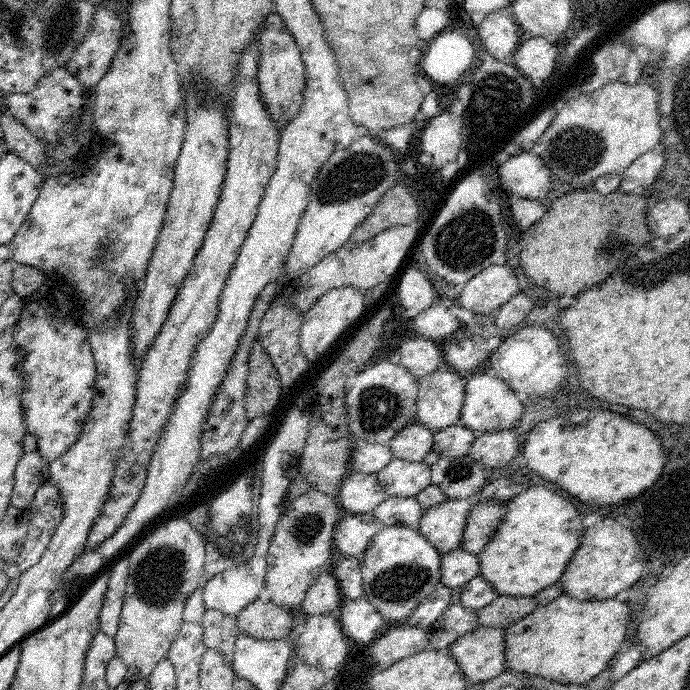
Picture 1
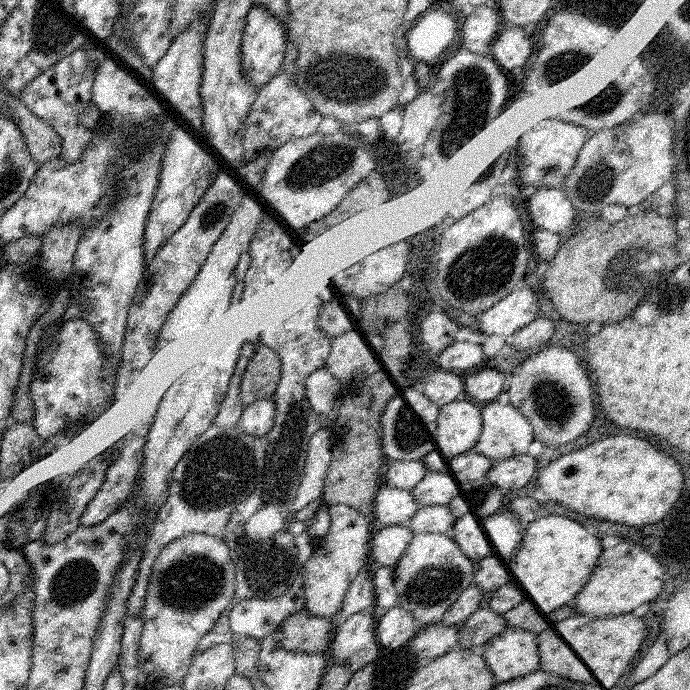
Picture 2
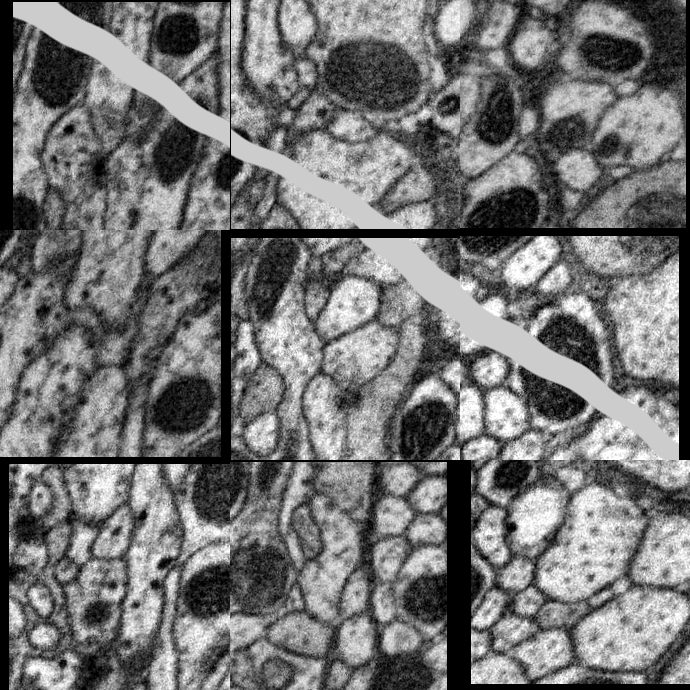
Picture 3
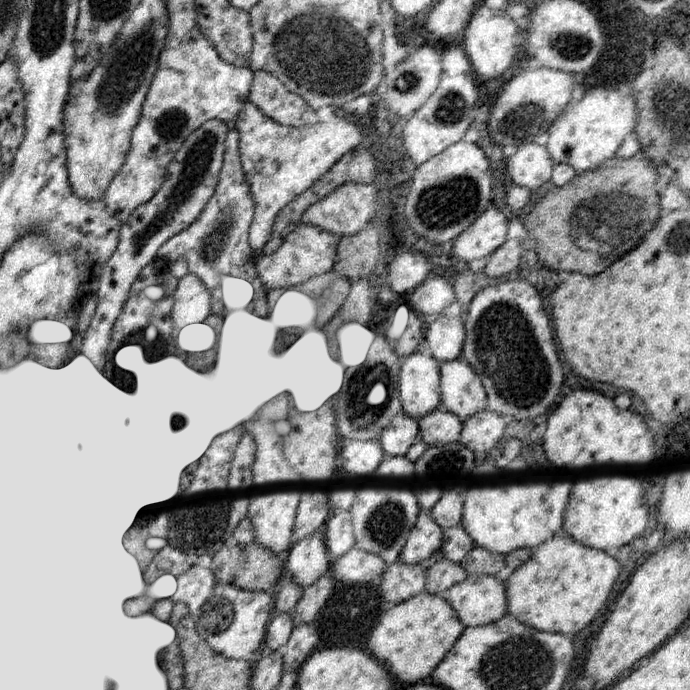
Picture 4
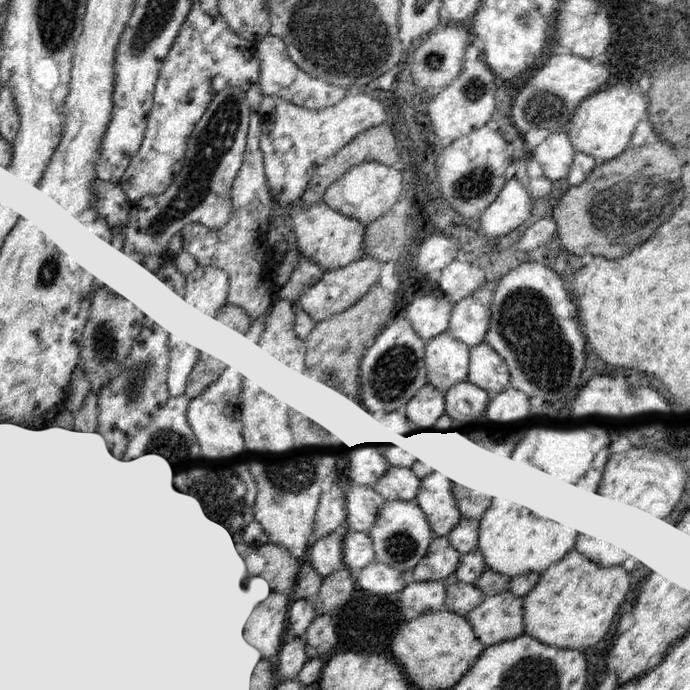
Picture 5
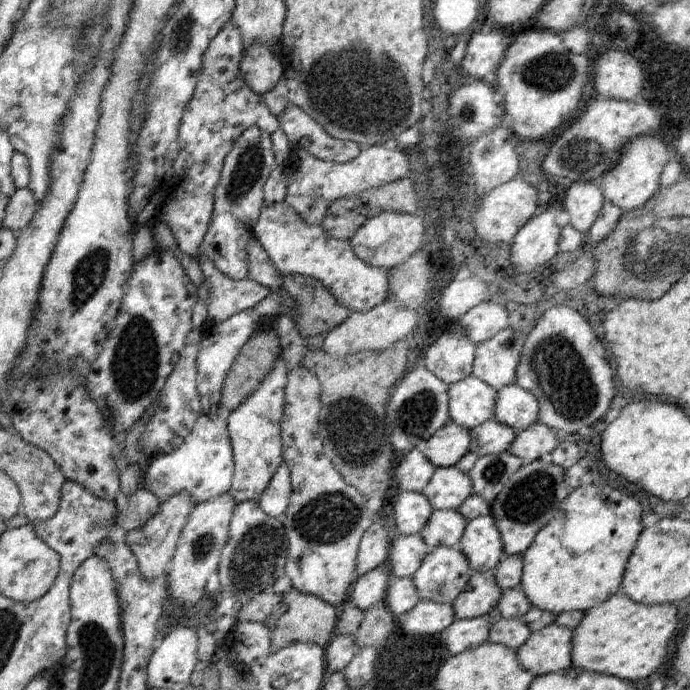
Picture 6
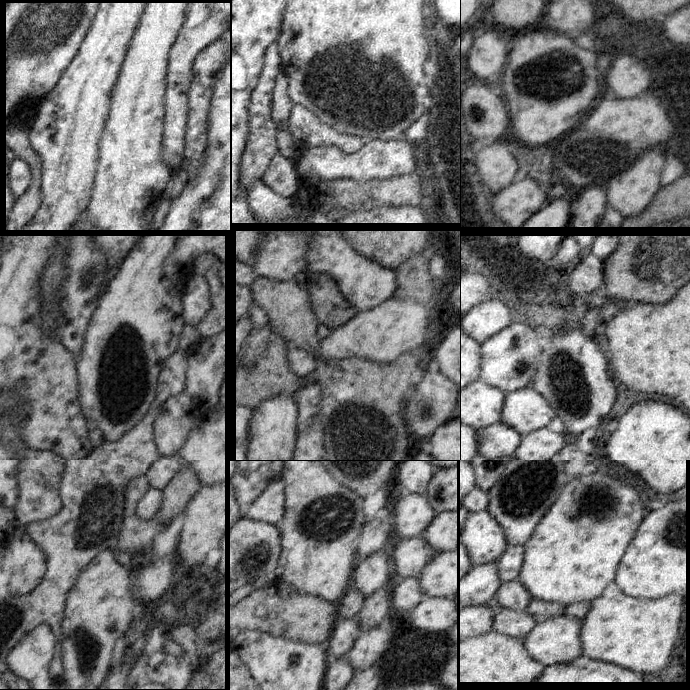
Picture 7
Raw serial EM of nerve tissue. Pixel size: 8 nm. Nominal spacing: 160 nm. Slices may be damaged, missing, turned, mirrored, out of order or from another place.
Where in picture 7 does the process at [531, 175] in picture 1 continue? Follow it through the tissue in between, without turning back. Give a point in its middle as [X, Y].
[587, 212]

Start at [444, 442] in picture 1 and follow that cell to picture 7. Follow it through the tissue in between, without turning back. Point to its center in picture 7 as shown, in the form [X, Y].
[499, 441]

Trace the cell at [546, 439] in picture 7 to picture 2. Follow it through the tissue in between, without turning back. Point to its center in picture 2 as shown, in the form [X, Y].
[512, 474]

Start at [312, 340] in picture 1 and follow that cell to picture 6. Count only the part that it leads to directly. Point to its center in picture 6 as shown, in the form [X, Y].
[296, 248]

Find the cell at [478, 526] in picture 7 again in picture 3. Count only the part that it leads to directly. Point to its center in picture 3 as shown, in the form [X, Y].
[489, 534]

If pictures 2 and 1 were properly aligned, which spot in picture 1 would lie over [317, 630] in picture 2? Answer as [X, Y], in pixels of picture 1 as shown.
[289, 616]

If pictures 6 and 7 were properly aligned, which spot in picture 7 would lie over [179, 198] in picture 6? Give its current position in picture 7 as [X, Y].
[184, 200]

